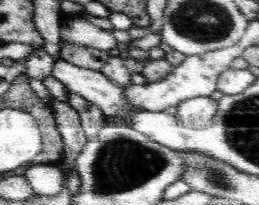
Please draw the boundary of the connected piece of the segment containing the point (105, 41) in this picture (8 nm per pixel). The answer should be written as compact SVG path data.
M77 16L71 20L70 26L60 28L62 41L76 47L92 47L110 51L118 46L118 41L112 32L97 28L91 23Z

